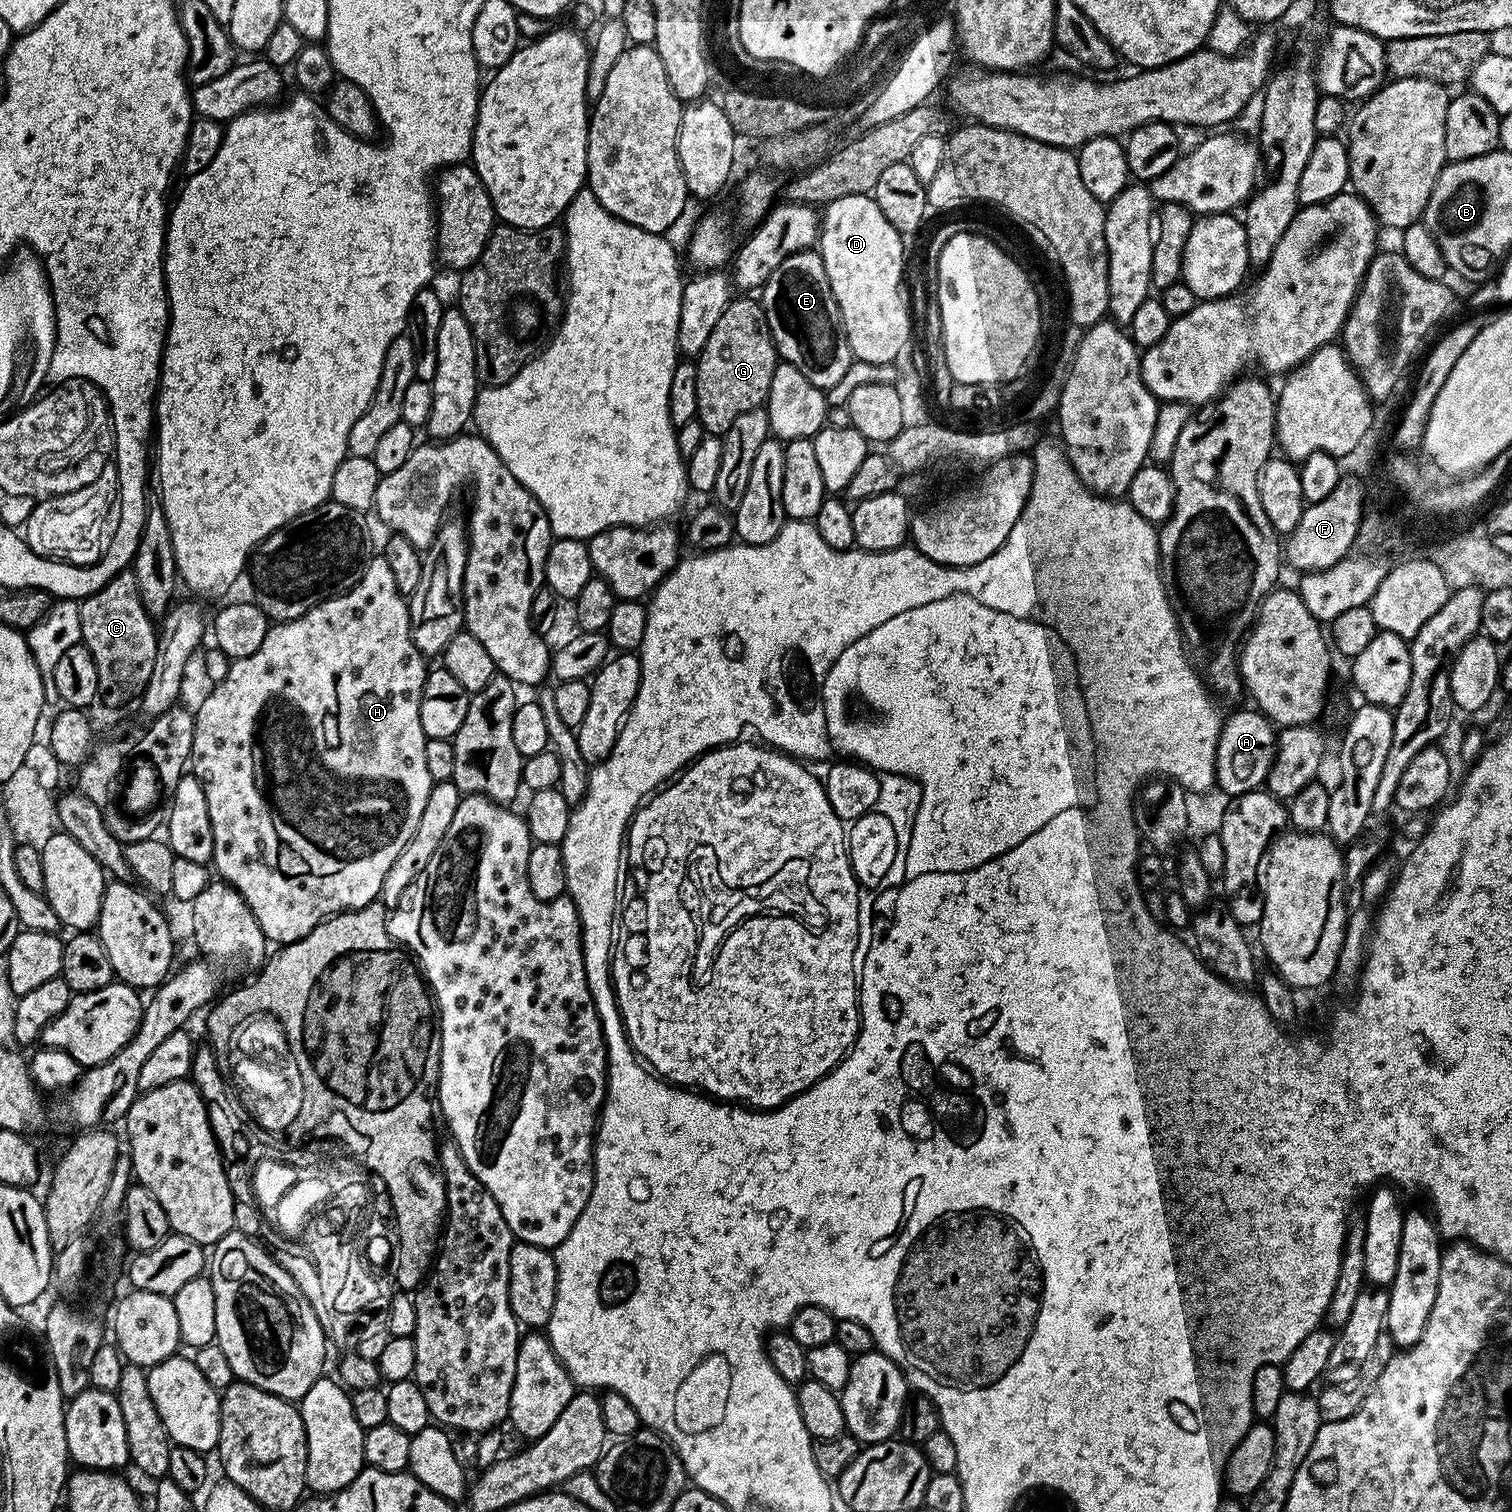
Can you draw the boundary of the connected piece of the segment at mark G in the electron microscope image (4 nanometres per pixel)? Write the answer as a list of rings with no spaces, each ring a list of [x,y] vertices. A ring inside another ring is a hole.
[[[733,299],[714,326],[706,346],[695,361],[698,370],[698,410],[696,419],[707,435],[722,436],[735,418],[767,401],[770,378],[778,363],[776,347],[759,299]]]

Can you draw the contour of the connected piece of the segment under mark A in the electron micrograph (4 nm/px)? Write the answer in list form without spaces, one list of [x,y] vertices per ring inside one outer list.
[[[1259,710],[1236,712],[1220,726],[1216,751],[1215,787],[1225,792],[1225,797],[1241,796],[1257,791],[1267,781],[1270,766],[1276,757],[1278,732],[1271,720]]]

